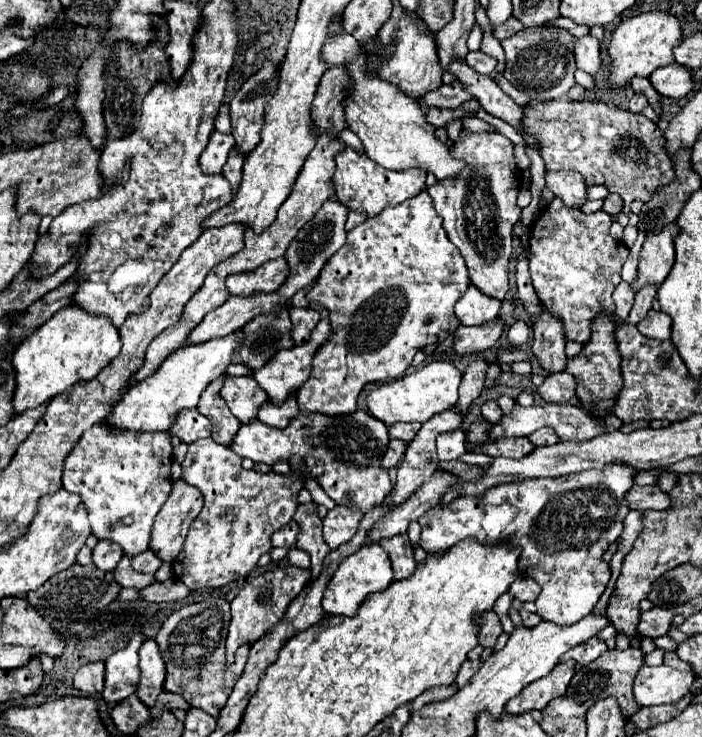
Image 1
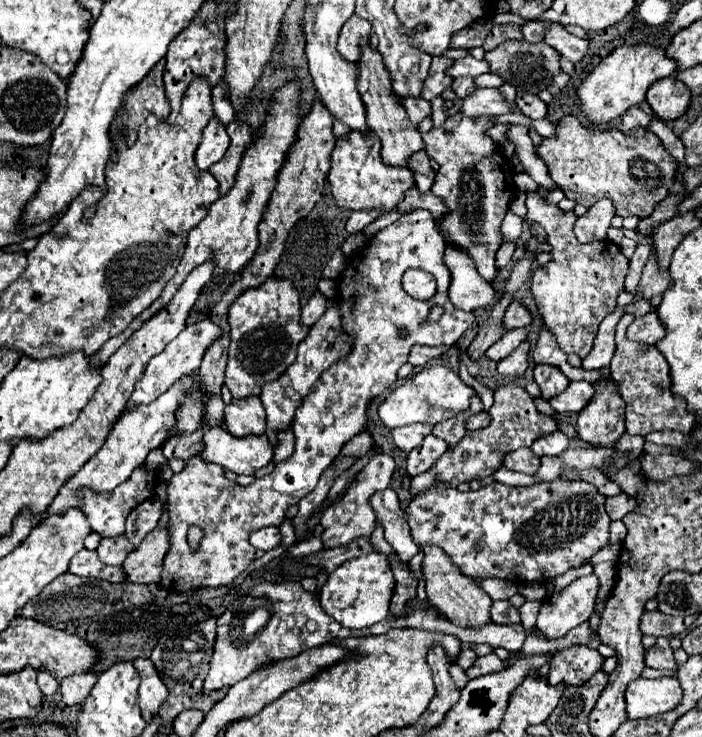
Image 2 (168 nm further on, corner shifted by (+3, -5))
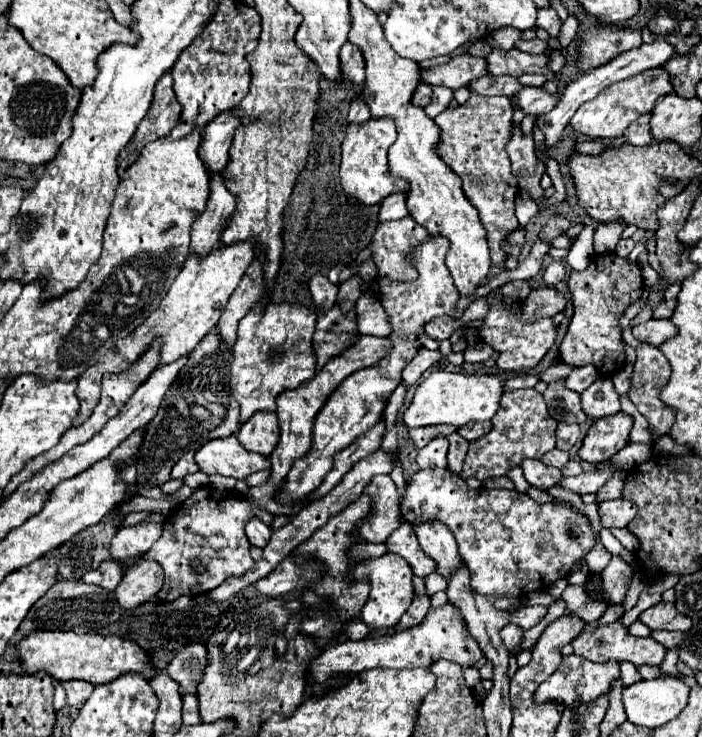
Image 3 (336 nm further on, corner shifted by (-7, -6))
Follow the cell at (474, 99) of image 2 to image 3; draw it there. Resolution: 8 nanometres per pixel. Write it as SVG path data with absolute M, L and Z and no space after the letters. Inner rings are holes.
M534 86L522 88L522 90L516 94L518 106L520 106L526 114L534 114L534 116L540 116L540 114L550 112L550 110L558 104L558 100L560 100L558 94L550 94L550 92L546 92L544 88L534 88Z

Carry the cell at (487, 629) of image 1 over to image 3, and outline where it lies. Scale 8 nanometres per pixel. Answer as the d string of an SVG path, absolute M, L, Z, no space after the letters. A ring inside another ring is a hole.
M426 520L418 526L414 526L414 532L418 536L418 542L422 550L438 562L438 570L444 578L450 578L450 574L460 566L462 558L456 548L456 540L446 524L440 520Z

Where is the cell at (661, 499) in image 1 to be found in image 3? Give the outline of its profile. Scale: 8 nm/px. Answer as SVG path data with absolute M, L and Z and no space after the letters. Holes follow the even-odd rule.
M616 498L602 502L598 506L598 514L604 528L626 528L628 522L636 516L636 506L628 500Z

